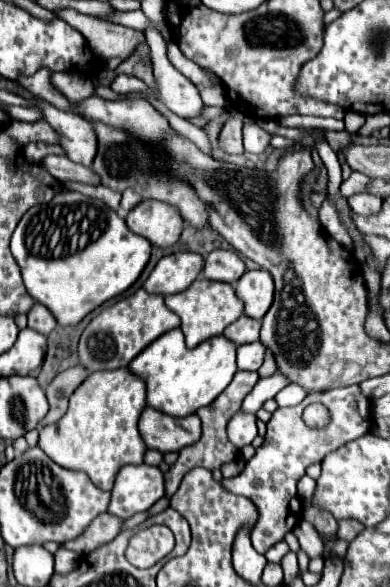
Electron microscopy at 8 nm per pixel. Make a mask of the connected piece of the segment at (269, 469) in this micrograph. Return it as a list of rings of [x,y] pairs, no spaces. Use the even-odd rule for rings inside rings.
[[[358,385],[328,389],[324,393],[308,393],[306,399],[294,407],[280,407],[272,413],[268,421],[268,431],[264,443],[256,449],[254,457],[246,463],[244,471],[232,479],[222,479],[220,485],[224,489],[248,497],[260,511],[260,521],[252,531],[252,547],[258,553],[266,553],[272,545],[284,539],[288,531],[302,517],[302,501],[296,491],[298,479],[306,473],[310,463],[320,463],[326,453],[342,447],[348,441],[354,441],[366,435],[372,427],[372,413],[370,413],[370,399],[366,399]],[[310,403],[322,403],[328,407],[332,421],[324,429],[310,429],[302,421],[302,411]]]

